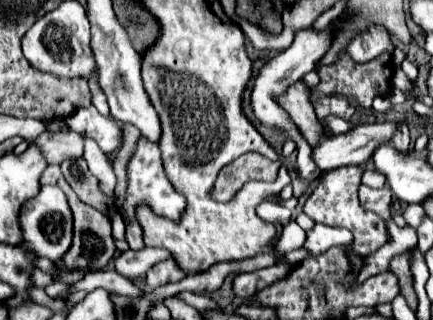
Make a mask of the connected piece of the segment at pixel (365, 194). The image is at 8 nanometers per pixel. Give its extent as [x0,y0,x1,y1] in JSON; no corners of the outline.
[359,185,392,220]

